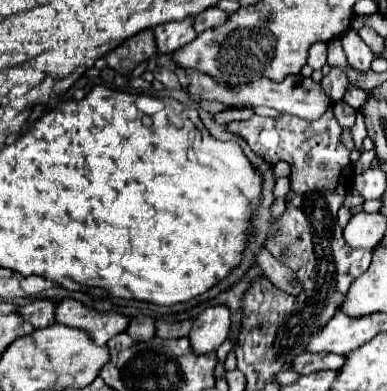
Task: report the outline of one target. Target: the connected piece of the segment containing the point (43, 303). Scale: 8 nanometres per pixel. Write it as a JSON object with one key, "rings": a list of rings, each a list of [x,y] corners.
{"rings":[[[40,298],[40,300],[34,300],[30,304],[20,306],[18,312],[26,320],[30,320],[34,324],[34,328],[48,328],[50,324],[56,322],[56,306],[58,306],[56,300]]]}

